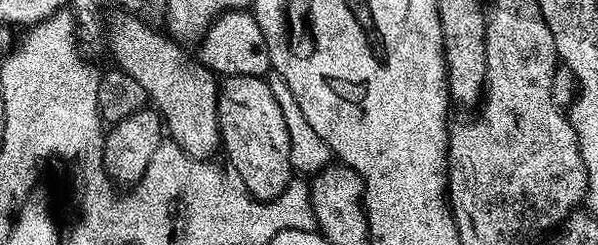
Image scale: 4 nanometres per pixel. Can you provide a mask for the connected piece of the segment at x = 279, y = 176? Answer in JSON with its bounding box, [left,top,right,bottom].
[218,75,294,198]

